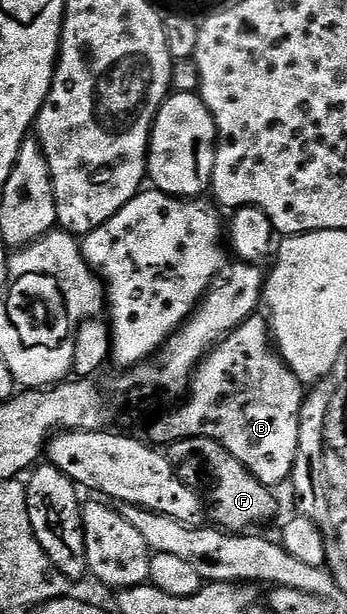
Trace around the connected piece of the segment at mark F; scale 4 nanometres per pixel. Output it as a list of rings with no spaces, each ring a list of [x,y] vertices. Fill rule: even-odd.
[[[187,438],[177,443],[176,449],[182,454],[199,454],[210,465],[210,474],[218,483],[214,486],[214,518],[221,529],[227,532],[250,532],[261,522],[266,522],[278,510],[274,499],[275,491],[263,484],[228,448],[211,438]]]

